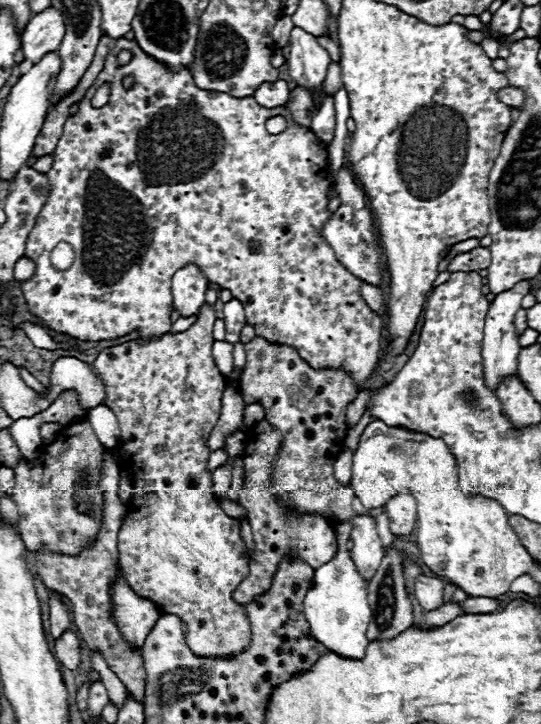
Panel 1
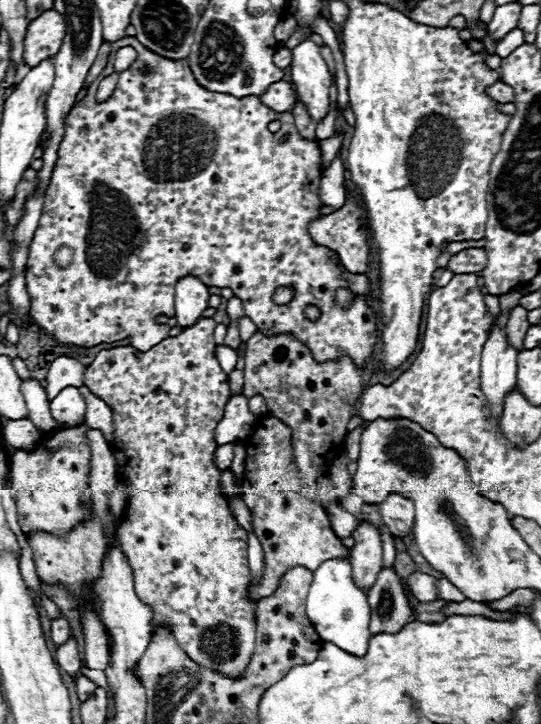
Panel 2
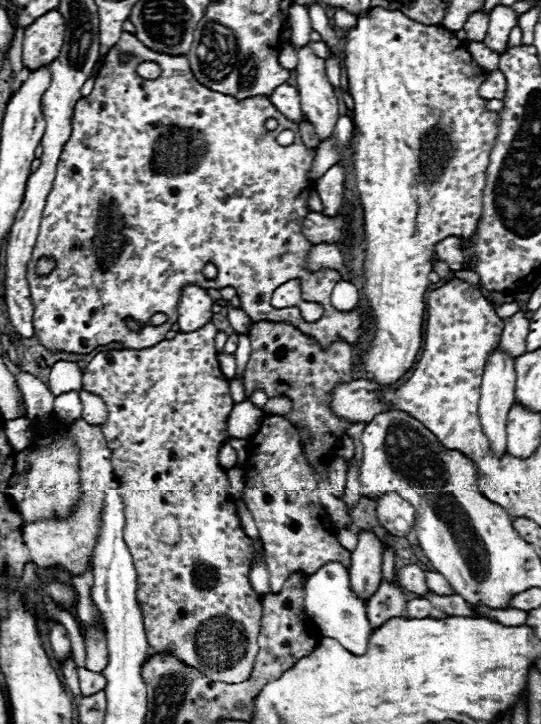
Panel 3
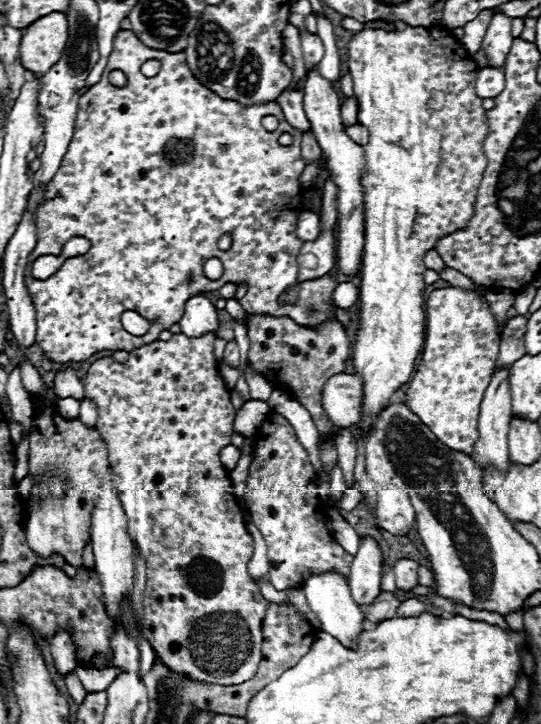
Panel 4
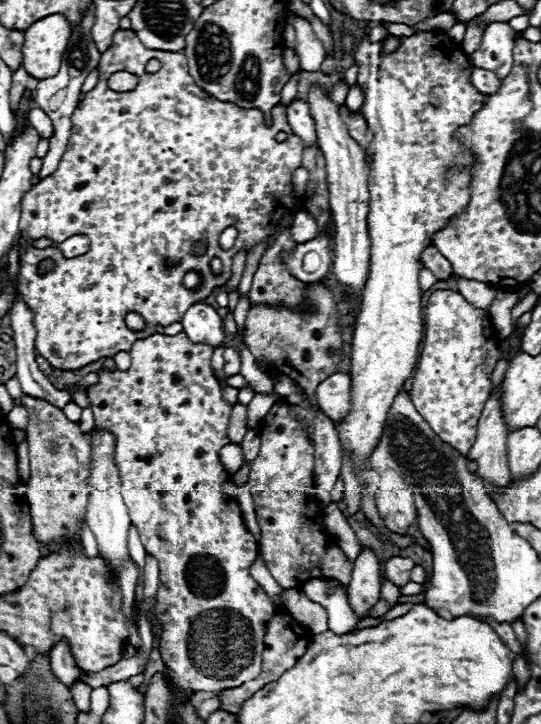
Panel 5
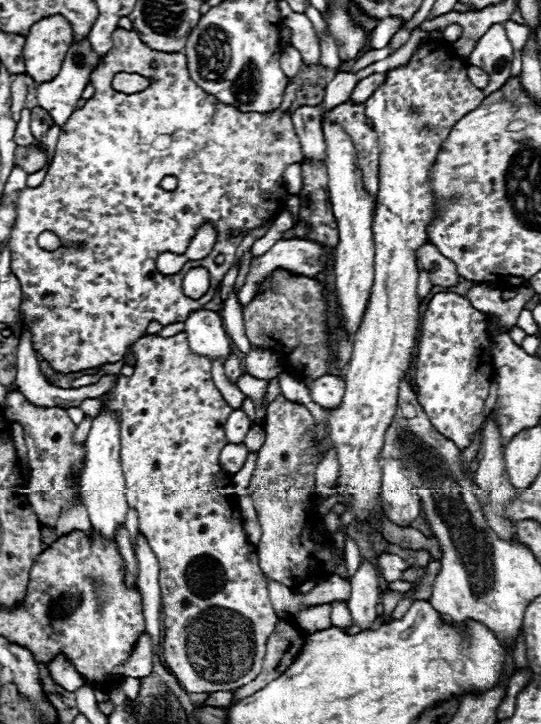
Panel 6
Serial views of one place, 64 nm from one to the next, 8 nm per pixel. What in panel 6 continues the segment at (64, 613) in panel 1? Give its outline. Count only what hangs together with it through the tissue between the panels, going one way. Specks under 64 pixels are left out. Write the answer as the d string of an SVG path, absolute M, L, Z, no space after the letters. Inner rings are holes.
M62 654L50 662L48 672L50 672L52 680L68 692L76 692L84 684L82 676L76 672L76 668Z

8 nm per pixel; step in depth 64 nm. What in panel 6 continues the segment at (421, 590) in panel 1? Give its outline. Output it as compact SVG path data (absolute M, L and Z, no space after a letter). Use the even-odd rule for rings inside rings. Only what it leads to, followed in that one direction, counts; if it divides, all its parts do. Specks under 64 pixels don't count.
M382 552L376 560L378 560L378 572L380 572L380 574L384 576L384 580L388 580L388 582L400 580L402 572L408 568L406 560L402 560L400 556L386 554L386 552Z

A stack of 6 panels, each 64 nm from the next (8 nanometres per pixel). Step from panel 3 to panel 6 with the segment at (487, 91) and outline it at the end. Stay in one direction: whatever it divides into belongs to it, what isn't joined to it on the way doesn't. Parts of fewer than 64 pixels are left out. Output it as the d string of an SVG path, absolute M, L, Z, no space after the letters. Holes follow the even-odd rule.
M466 64L468 66L468 78L470 82L476 86L476 88L484 88L488 84L488 74L484 70L480 70L478 66L472 66L472 64Z

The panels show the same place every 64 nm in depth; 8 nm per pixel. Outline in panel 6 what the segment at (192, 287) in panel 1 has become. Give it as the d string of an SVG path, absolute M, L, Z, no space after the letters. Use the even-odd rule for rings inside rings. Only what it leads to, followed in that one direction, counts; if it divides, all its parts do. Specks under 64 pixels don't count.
M198 310L184 322L184 332L194 354L206 356L210 360L226 360L232 352L232 340L226 334L220 314L210 310Z

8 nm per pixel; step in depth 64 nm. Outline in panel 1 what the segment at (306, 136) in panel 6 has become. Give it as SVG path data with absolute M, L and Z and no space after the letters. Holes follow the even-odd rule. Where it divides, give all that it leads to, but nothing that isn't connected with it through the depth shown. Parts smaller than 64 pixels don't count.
M278 80L278 82L266 82L262 84L254 98L260 106L264 108L278 108L278 106L286 106L290 96L290 86L286 80Z

